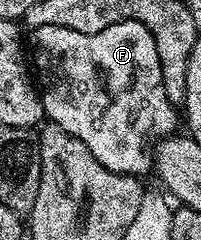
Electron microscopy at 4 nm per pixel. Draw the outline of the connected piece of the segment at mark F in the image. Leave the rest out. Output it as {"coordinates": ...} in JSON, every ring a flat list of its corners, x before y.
{"coordinates":[[125,20,124,22,120,22,119,24,110,24,108,26,108,30,100,30,96,34,80,34,76,30,68,30,64,26,40,26,39,28,33,29,29,33,30,36,28,36,28,44,30,47,30,44,32,47,34,47,34,56,32,52,32,68,33,71,36,73,38,71,37,79,40,81,40,95,42,97,42,111,44,113,45,119,49,121,49,123,55,124,56,126,60,126,60,130,64,130,68,134,72,134,72,138,76,138,80,142,84,142,84,146,88,146,88,150,92,150,92,154,96,158,96,162,100,162,103,164,105,168,108,170,112,170,113,172,123,172,126,176,137,176,139,178,145,177,145,172,148,173,151,171,152,168,152,152,151,149,148,147,146,148,146,139,149,138,149,136,154,136,153,138,161,138,163,136,171,135,175,131,174,128,177,126,177,124,180,124,180,112,179,109,175,106,175,104,170,101,168,98,168,94,164,94,164,78,162,77,162,71,160,70,160,54,156,54,156,42,152,38,152,34,148,30,148,26,144,26,140,22,136,22,135,20]]}

